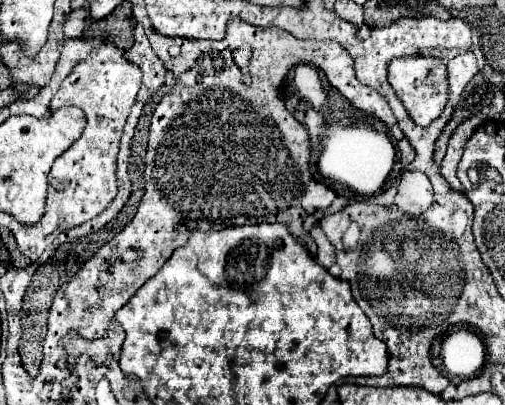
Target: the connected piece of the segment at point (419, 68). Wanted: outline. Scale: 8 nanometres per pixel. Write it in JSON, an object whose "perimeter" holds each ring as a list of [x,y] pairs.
{"perimeter":[[[399,57],[389,63],[389,83],[395,89],[397,97],[403,101],[405,109],[413,117],[413,121],[421,127],[435,121],[449,101],[449,77],[447,65],[439,57]]]}

